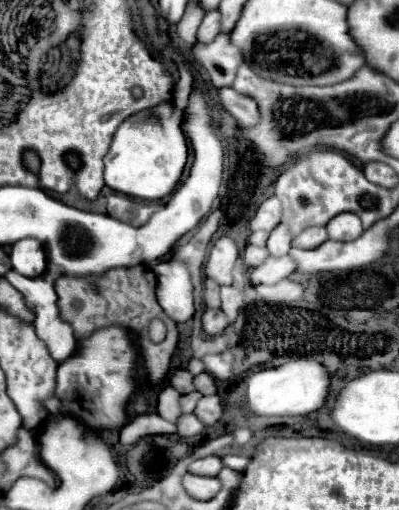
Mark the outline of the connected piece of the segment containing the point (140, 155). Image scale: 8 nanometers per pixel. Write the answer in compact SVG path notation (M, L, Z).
M171 103L129 117L115 133L109 153L105 155L105 185L129 197L155 201L169 195L187 163L187 143L181 131L183 111Z

